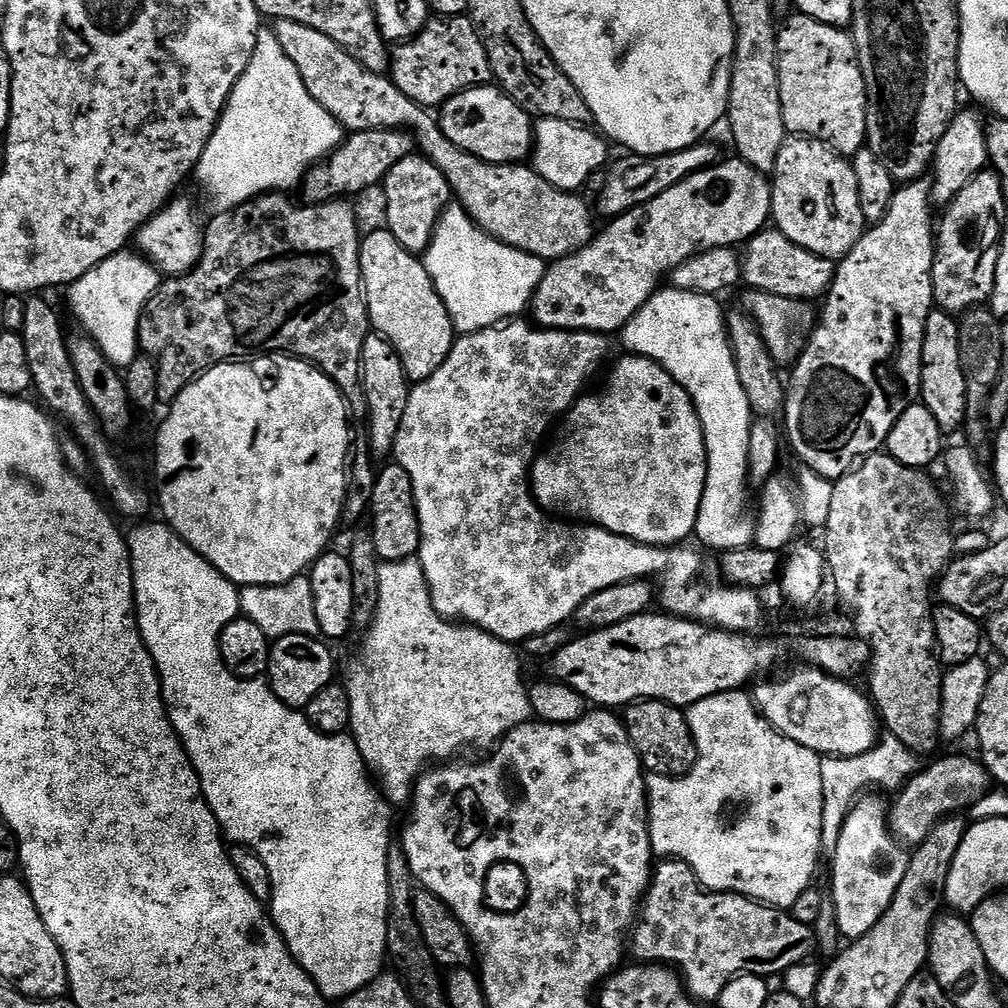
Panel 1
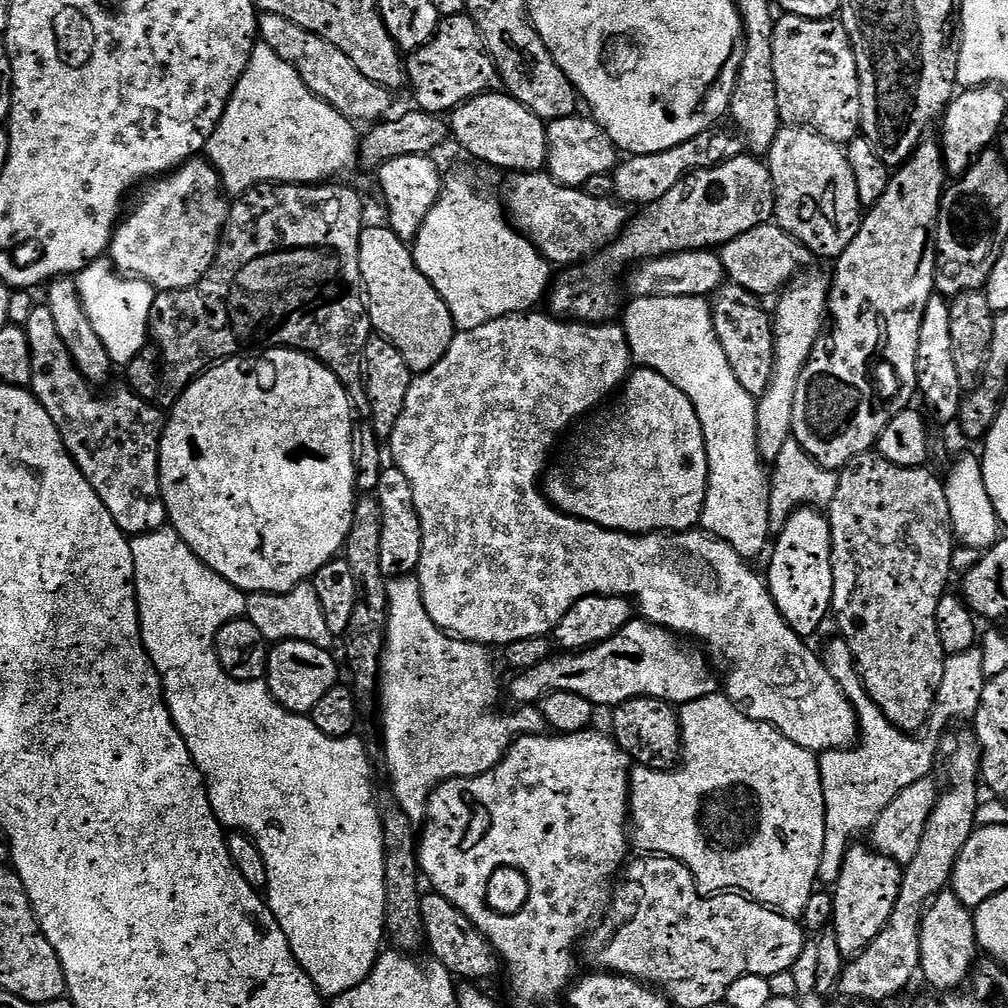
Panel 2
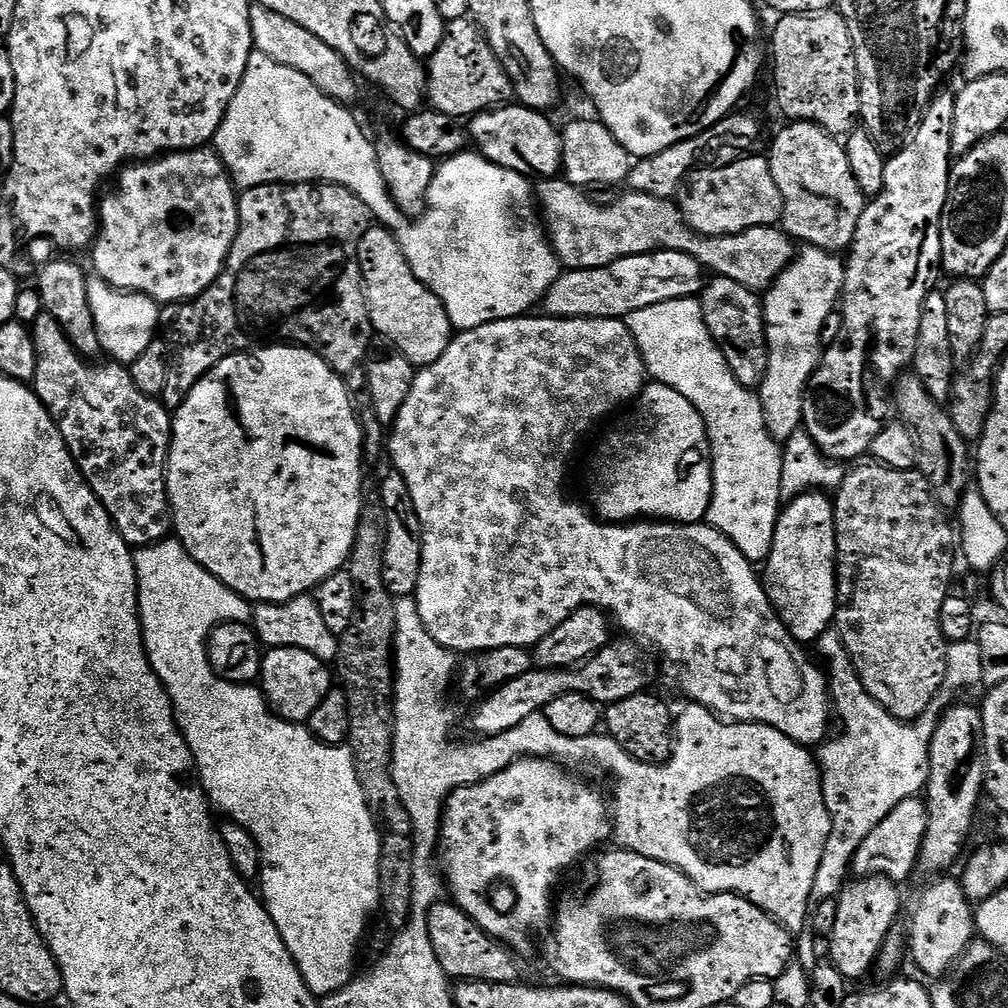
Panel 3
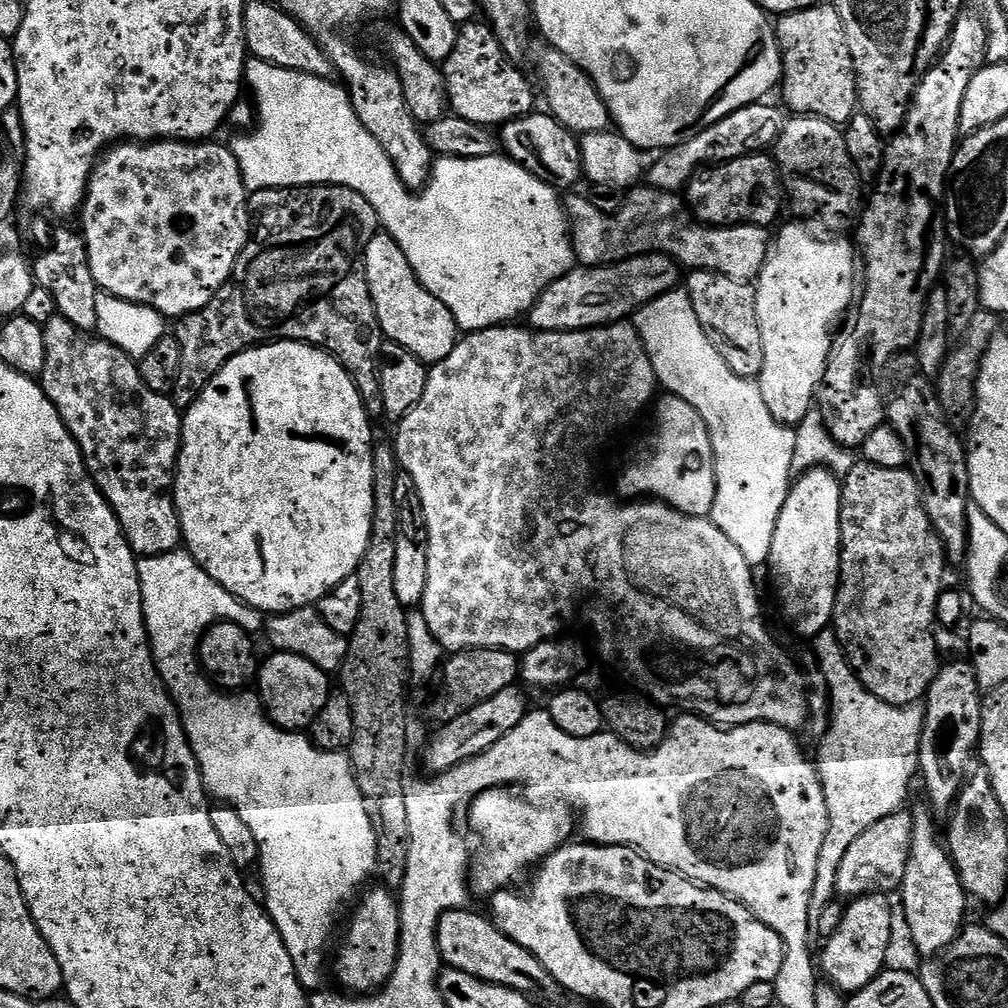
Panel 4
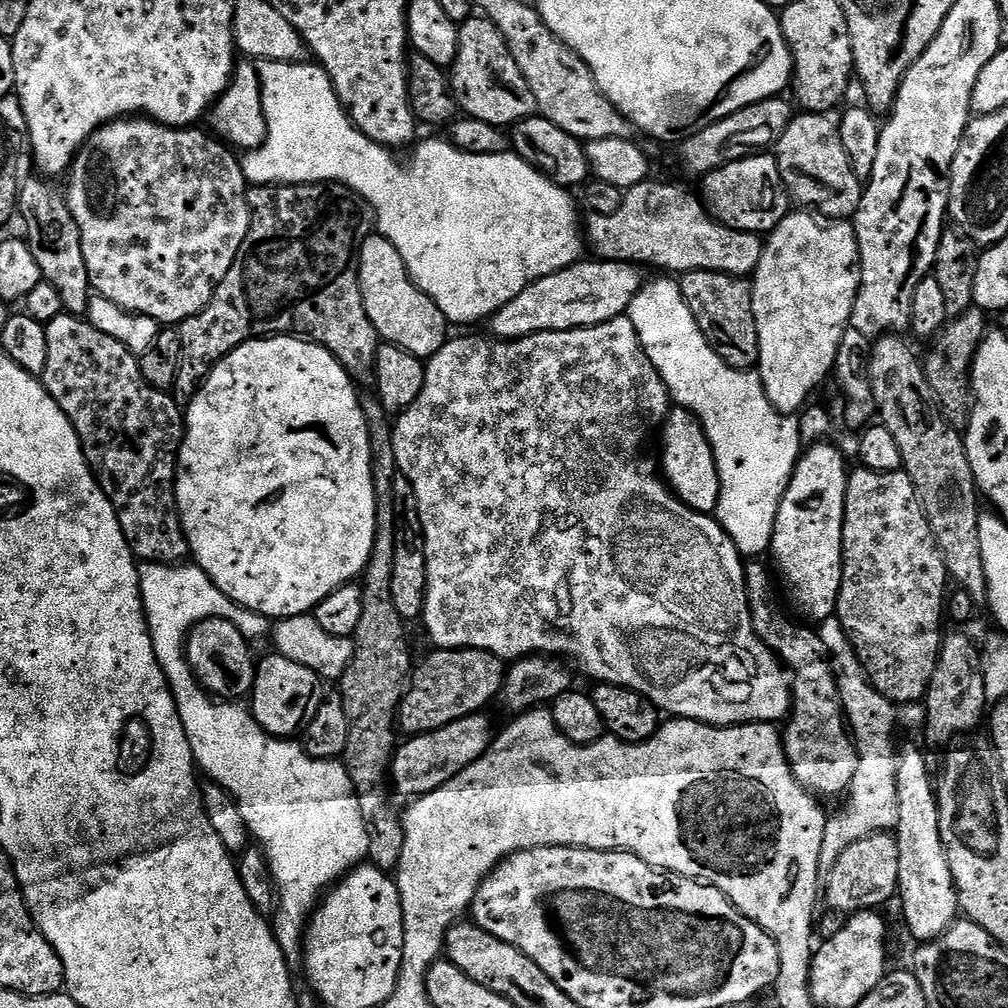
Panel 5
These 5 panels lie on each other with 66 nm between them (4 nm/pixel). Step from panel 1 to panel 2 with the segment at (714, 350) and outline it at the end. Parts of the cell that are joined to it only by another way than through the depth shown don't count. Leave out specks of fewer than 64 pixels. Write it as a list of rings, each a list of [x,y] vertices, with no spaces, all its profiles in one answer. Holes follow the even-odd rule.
[[[637,296],[631,302],[633,304],[628,308],[628,317],[622,320],[622,327],[632,351],[633,361],[674,382],[674,386],[678,386],[678,390],[682,390],[682,394],[690,398],[698,414],[698,422],[702,422],[702,434],[708,455],[708,489],[699,527],[708,535],[725,540],[745,560],[755,561],[755,556],[760,556],[763,552],[765,555],[770,544],[768,534],[773,531],[770,516],[770,472],[765,461],[761,460],[758,450],[757,397],[742,390],[738,378],[734,378],[734,370],[730,370],[730,362],[726,362],[726,354],[722,354],[718,334],[714,334],[712,306],[705,297]]]

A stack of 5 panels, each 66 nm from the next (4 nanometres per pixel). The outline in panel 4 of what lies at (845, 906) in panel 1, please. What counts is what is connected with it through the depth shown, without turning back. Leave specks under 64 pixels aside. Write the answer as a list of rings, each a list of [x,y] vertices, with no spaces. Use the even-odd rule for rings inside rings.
[[[880,894],[853,899],[844,909],[842,926],[823,945],[825,977],[844,994],[862,990],[885,971],[884,959],[892,940],[892,908],[884,900],[887,899]]]

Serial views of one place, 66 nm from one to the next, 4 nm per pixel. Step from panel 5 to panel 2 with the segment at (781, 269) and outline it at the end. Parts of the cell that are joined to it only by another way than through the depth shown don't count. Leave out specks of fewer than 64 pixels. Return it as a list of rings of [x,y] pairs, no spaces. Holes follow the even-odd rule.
[[[805,271],[799,278],[793,280],[779,293],[780,301],[776,304],[776,312],[774,308],[776,333],[774,374],[770,386],[764,391],[764,395],[759,397],[756,405],[758,450],[761,460],[765,462],[776,460],[782,446],[793,437],[794,394],[798,394],[798,378],[804,367],[808,365],[808,359],[812,357],[812,352],[816,349],[826,328],[826,317],[829,315],[830,280],[827,275],[823,276],[822,273],[816,271]]]

